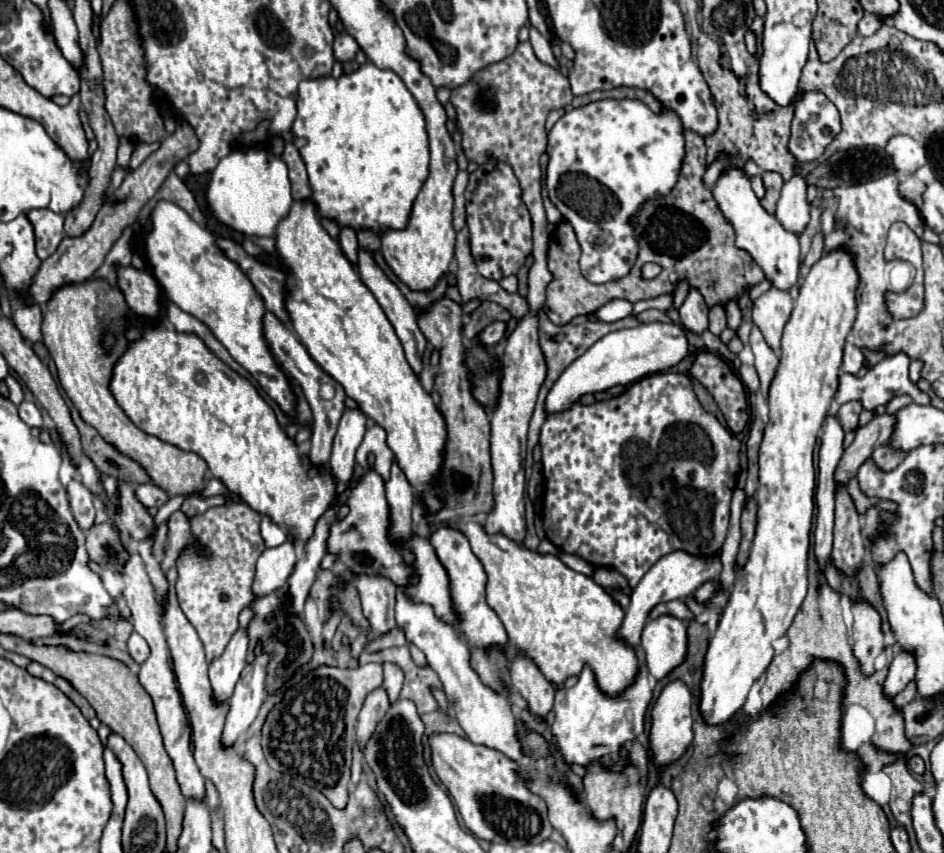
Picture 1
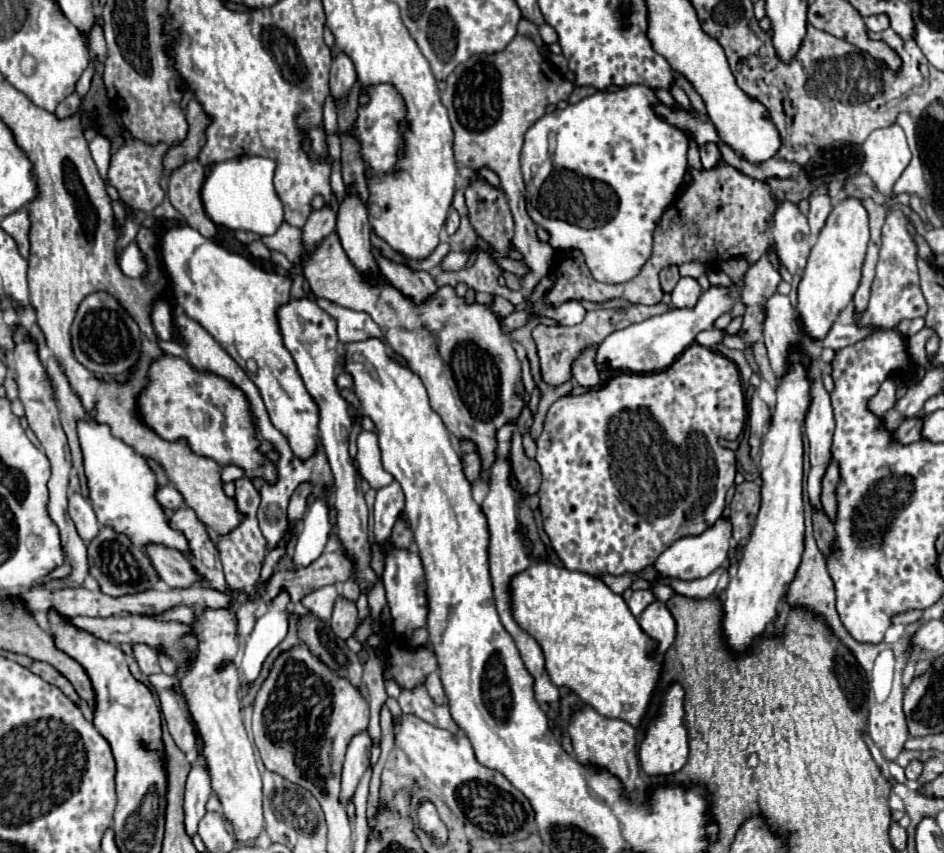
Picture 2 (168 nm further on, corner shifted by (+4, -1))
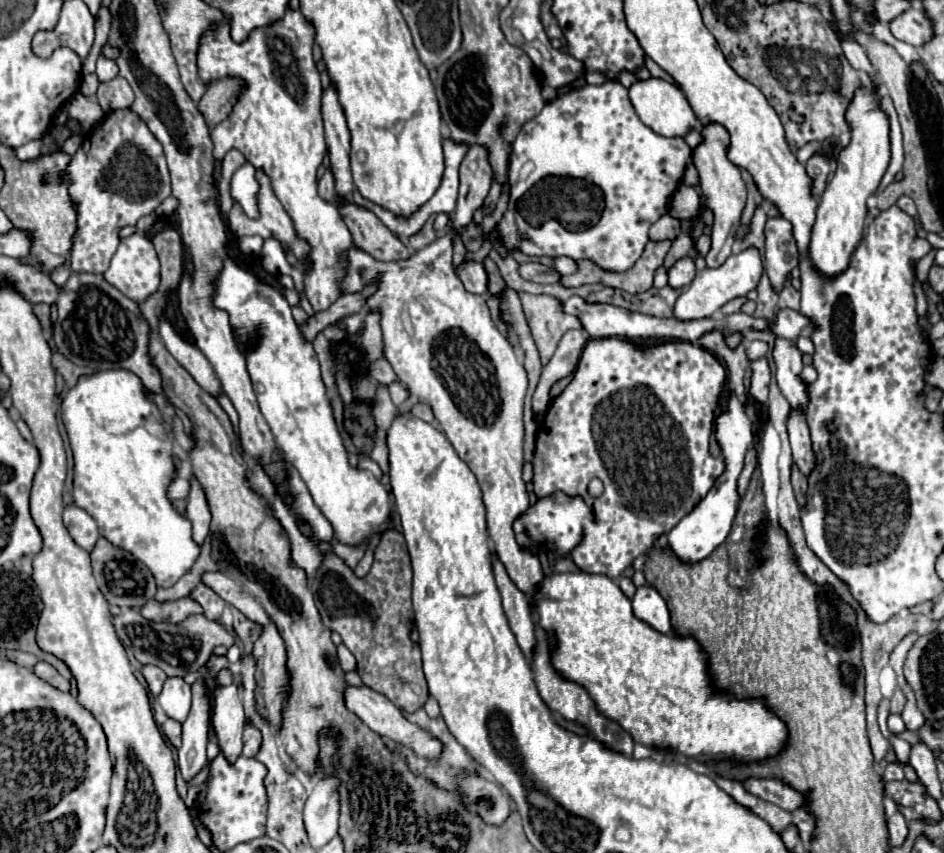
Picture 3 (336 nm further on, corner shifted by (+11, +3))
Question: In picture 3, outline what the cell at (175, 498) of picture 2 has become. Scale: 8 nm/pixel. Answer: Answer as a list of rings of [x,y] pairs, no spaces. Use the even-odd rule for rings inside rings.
[[[176,478],[168,486],[168,498],[170,500],[182,500],[182,498],[188,496],[188,490],[190,490],[190,482],[184,480],[184,478]]]

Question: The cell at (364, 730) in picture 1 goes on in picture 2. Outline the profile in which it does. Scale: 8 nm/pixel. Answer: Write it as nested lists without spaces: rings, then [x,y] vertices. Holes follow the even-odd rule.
[[[367,732],[357,734],[347,748],[347,758],[343,764],[343,774],[341,774],[341,796],[339,796],[339,800],[343,802],[343,806],[347,806],[353,800],[359,778],[363,776],[365,768],[369,766],[369,754],[371,754],[369,734]]]

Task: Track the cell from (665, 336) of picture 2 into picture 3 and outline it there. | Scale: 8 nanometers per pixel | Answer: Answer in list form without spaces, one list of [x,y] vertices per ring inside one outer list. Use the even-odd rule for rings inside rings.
[[[748,248],[736,256],[730,256],[722,266],[718,268],[706,268],[696,274],[690,286],[682,290],[674,304],[674,318],[676,320],[698,320],[712,316],[716,310],[720,310],[726,302],[746,296],[750,290],[756,288],[758,280],[762,276],[762,260],[756,248]]]

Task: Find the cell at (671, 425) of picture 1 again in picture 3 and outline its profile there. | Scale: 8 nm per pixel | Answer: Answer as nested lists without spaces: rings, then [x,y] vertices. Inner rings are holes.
[[[600,338],[600,340],[590,340],[586,344],[572,382],[566,386],[566,390],[560,396],[556,396],[550,402],[550,406],[546,410],[546,416],[542,418],[542,428],[538,428],[538,434],[536,434],[534,460],[532,460],[532,466],[534,466],[532,484],[534,484],[534,492],[536,492],[538,498],[550,498],[550,496],[562,492],[570,498],[580,496],[586,502],[586,506],[592,508],[594,518],[584,520],[584,530],[582,530],[580,544],[574,550],[568,552],[568,558],[582,572],[602,574],[602,576],[608,576],[608,578],[618,578],[628,566],[632,566],[632,562],[638,556],[648,554],[658,544],[658,540],[668,530],[672,530],[686,514],[690,514],[696,508],[696,504],[714,488],[716,480],[726,470],[724,456],[714,458],[710,454],[710,436],[714,434],[714,428],[716,428],[714,420],[716,420],[716,414],[718,414],[718,406],[720,406],[720,398],[722,398],[722,392],[724,392],[724,386],[726,386],[726,378],[728,378],[728,372],[726,372],[724,364],[714,354],[710,354],[708,350],[704,350],[696,344],[690,344],[690,342],[664,342],[660,346],[642,348],[642,346],[636,346],[632,342],[624,342],[620,338]],[[594,476],[604,482],[604,494],[600,498],[588,496],[588,490],[586,490],[590,478],[594,478]]]

